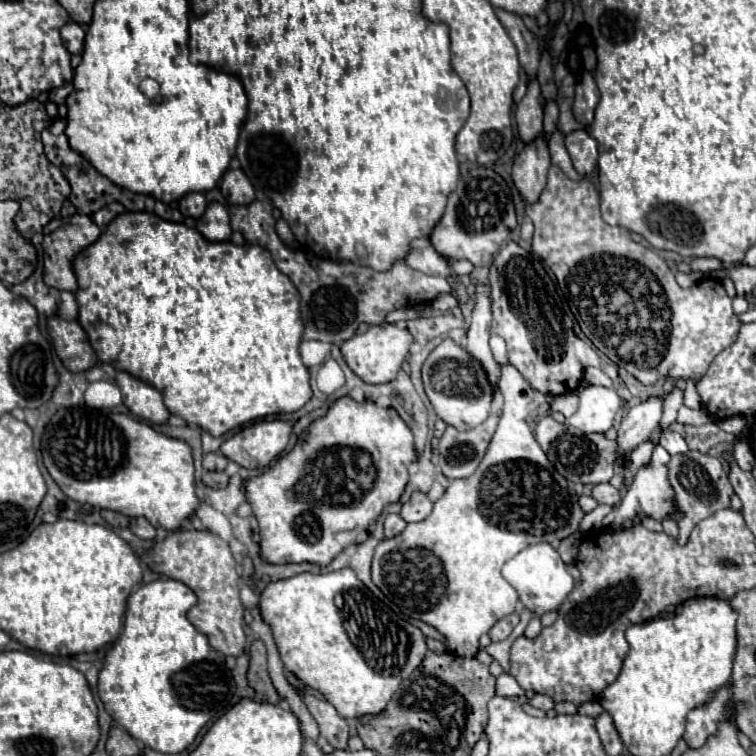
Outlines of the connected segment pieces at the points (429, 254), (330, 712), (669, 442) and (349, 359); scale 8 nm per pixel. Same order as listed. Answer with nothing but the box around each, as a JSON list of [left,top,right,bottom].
[[406,239,452,277],[302,695,348,749],[662,431,688,455],[340,323,412,385]]

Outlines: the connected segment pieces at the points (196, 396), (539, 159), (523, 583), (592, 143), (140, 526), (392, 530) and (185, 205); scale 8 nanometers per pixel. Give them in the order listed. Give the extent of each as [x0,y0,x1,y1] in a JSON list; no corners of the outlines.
[[72,213,310,437],[512,133,550,203],[502,543,574,617],[564,129,598,175],[130,517,156,541],[384,515,406,539],[180,193,208,219]]

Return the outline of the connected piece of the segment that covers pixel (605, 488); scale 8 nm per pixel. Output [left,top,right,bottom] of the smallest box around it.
[592,483,620,505]

